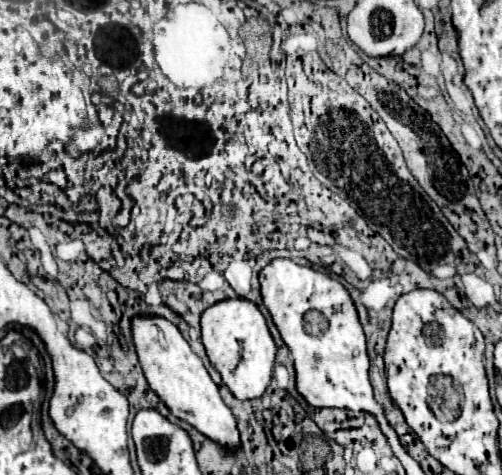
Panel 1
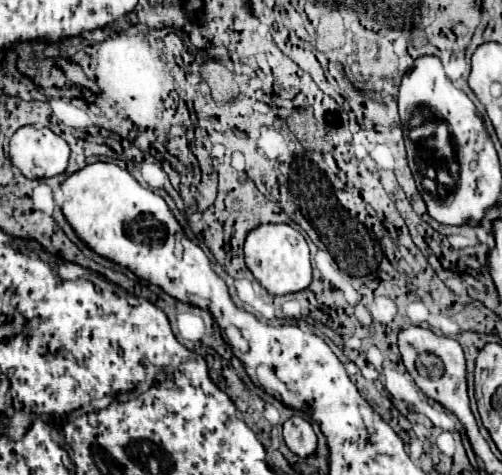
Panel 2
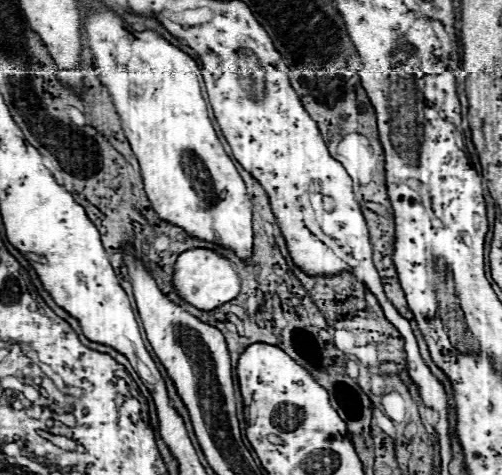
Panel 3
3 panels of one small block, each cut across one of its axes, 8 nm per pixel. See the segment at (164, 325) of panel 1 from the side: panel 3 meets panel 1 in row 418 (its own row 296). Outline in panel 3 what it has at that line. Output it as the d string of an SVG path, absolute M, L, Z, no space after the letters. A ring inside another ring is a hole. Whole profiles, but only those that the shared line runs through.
M192 248L192 250L182 252L176 260L174 288L192 306L196 306L200 310L214 310L238 296L240 278L234 272L232 262L228 258L224 258L222 254L218 254L214 250L206 250L206 248Z

